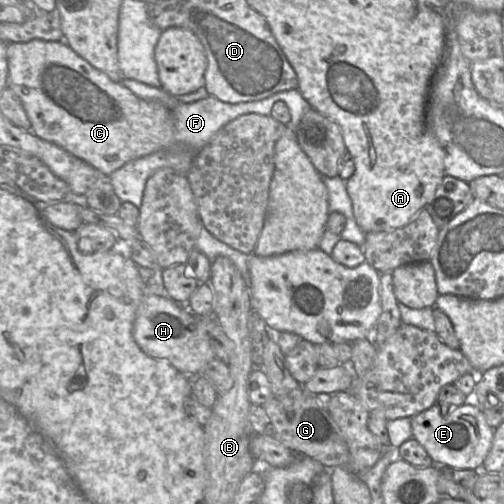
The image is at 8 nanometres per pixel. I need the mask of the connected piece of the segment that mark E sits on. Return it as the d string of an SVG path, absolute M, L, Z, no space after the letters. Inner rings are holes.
M435 403L411 417L415 438L430 455L434 464L446 464L459 469L477 469L491 448L494 429L488 425L483 412L474 405Z

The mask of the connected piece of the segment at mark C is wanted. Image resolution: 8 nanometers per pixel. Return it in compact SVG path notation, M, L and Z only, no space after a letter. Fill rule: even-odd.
M33 39L25 43L11 42L7 44L8 82L7 86L12 89L20 99L31 123L31 131L40 139L56 144L73 156L87 162L105 177L121 168L124 164L137 158L152 154L160 150L174 149L178 142L175 137L175 126L171 111L160 101L145 100L135 95L121 82L113 81L108 75L93 67L89 62L80 57L64 41L45 41Z

